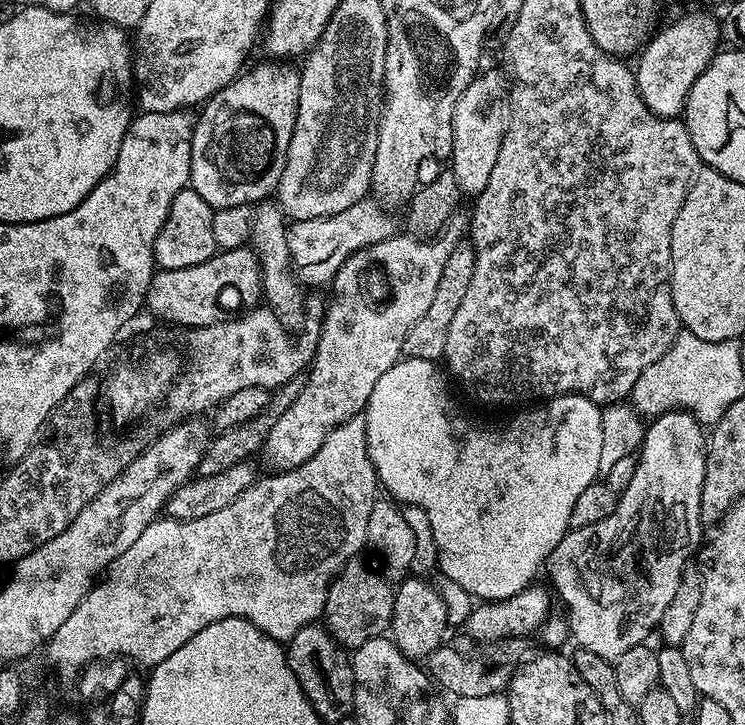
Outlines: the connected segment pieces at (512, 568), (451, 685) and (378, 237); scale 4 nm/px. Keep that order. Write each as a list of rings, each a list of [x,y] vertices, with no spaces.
[[[401,358],[401,359],[399,359],[399,360],[397,360],[397,361],[396,361],[396,364],[395,364],[395,365],[394,365],[394,366],[390,366],[390,370],[386,370],[386,374],[382,374],[382,378],[378,378],[378,383],[377,383],[377,384],[375,384],[375,386],[374,386],[374,394],[370,394],[370,402],[369,402],[369,403],[368,403],[368,407],[367,407],[367,408],[365,408],[365,409],[364,409],[364,411],[363,411],[363,413],[362,413],[362,415],[363,415],[363,418],[364,418],[364,425],[365,425],[365,426],[366,426],[366,446],[367,446],[367,447],[368,447],[368,453],[369,453],[369,454],[370,454],[370,462],[371,462],[371,463],[372,463],[372,465],[373,465],[373,466],[374,466],[374,470],[375,470],[375,471],[376,471],[376,479],[377,479],[377,481],[379,481],[379,483],[380,483],[380,484],[381,484],[381,485],[382,485],[382,488],[383,488],[383,491],[384,491],[384,488],[385,488],[385,490],[386,490],[386,491],[388,491],[388,492],[385,492],[385,493],[387,493],[387,495],[388,495],[388,496],[389,496],[389,497],[392,497],[392,498],[395,498],[395,499],[396,499],[396,500],[397,500],[397,501],[399,501],[399,503],[400,503],[400,504],[401,504],[401,505],[406,505],[406,504],[416,504],[416,505],[418,505],[418,506],[419,506],[419,508],[421,508],[421,509],[422,509],[422,510],[426,510],[426,511],[427,511],[427,512],[428,512],[428,517],[429,517],[429,518],[430,518],[430,528],[431,528],[431,529],[432,529],[432,530],[434,530],[434,542],[435,542],[435,543],[436,543],[436,562],[437,562],[437,565],[438,565],[438,568],[439,568],[439,571],[440,571],[440,572],[441,572],[441,573],[442,573],[442,575],[443,575],[443,576],[445,576],[445,577],[446,577],[446,578],[450,578],[450,582],[458,582],[458,586],[462,586],[462,590],[466,590],[466,591],[467,591],[467,592],[468,592],[468,593],[470,593],[470,594],[471,594],[471,596],[473,596],[473,598],[479,598],[479,599],[480,599],[480,600],[481,600],[481,601],[484,601],[484,602],[491,602],[491,601],[494,601],[494,600],[509,600],[509,598],[510,598],[510,597],[511,597],[511,596],[512,596],[512,593],[513,593],[513,591],[514,591],[514,590],[519,590],[519,589],[522,589],[522,588],[527,588],[527,587],[529,587],[529,585],[531,585],[531,584],[532,584],[532,583],[533,583],[533,581],[535,581],[535,580],[532,580],[532,579],[534,579],[534,578],[535,578],[535,576],[536,576],[536,567],[538,567],[538,566],[539,566],[539,564],[540,564],[540,563],[542,563],[542,562],[543,562],[543,560],[544,560],[544,559],[546,559],[546,558],[547,558],[547,556],[548,556],[548,555],[550,555],[550,554],[551,554],[551,552],[552,552],[552,551],[554,551],[554,550],[555,550],[555,548],[556,548],[556,547],[558,547],[558,546],[559,546],[559,544],[560,544],[560,539],[562,539],[562,538],[563,538],[563,536],[564,536],[564,532],[565,532],[565,533],[567,533],[567,532],[568,532],[568,531],[569,531],[569,527],[568,527],[568,523],[569,523],[569,522],[570,522],[570,510],[574,510],[574,502],[578,502],[578,497],[579,497],[579,496],[580,496],[580,495],[582,495],[582,490],[586,490],[586,486],[590,486],[590,485],[591,485],[591,484],[594,484],[594,483],[597,483],[597,480],[598,480],[598,477],[599,477],[599,476],[600,476],[600,472],[599,472],[599,463],[600,463],[600,461],[601,461],[601,447],[602,447],[602,418],[601,418],[601,417],[600,417],[600,414],[601,414],[601,411],[602,411],[602,408],[601,408],[601,405],[599,405],[599,404],[596,404],[596,403],[594,403],[594,402],[593,402],[593,400],[587,400],[587,398],[586,398],[586,397],[585,397],[585,396],[578,396],[578,395],[575,395],[575,394],[573,394],[573,395],[570,395],[570,396],[554,396],[554,397],[551,397],[551,398],[549,398],[549,399],[547,399],[547,400],[545,400],[545,401],[543,401],[543,403],[541,403],[541,404],[540,404],[540,405],[539,405],[539,406],[532,406],[532,407],[529,407],[529,408],[528,408],[528,409],[527,409],[527,410],[524,410],[524,411],[528,411],[528,410],[529,410],[529,412],[524,412],[524,413],[522,413],[522,414],[521,414],[521,416],[516,416],[516,417],[514,417],[514,418],[513,418],[513,420],[512,420],[512,421],[510,421],[510,422],[509,422],[509,424],[508,424],[508,425],[506,425],[506,426],[505,426],[505,428],[483,428],[483,426],[482,426],[482,425],[480,425],[480,424],[475,424],[475,422],[474,422],[474,421],[472,421],[472,420],[467,420],[467,418],[466,418],[466,417],[464,417],[464,416],[452,416],[452,396],[451,396],[451,394],[450,394],[450,393],[448,393],[448,384],[447,384],[447,382],[446,382],[446,381],[444,381],[444,376],[445,376],[445,373],[444,373],[444,372],[443,372],[443,371],[441,371],[441,372],[442,372],[442,373],[440,373],[440,372],[439,372],[439,370],[438,370],[438,369],[436,369],[436,368],[439,368],[439,367],[437,367],[437,365],[436,365],[436,364],[435,364],[435,363],[433,363],[433,361],[431,361],[431,360],[409,360],[409,359],[407,359],[407,358]]]
[[[509,638],[495,642],[464,640],[456,640],[453,644],[451,642],[441,644],[438,650],[429,654],[426,661],[429,677],[439,687],[441,684],[446,691],[453,692],[453,697],[456,698],[483,698],[486,694],[503,693],[514,678],[517,668],[529,655],[529,641],[524,638]]]
[[[365,198],[346,210],[338,210],[338,214],[291,221],[288,224],[288,246],[292,266],[301,285],[331,285],[346,258],[363,253],[373,244],[397,235],[396,220],[391,215],[395,216],[385,205]]]

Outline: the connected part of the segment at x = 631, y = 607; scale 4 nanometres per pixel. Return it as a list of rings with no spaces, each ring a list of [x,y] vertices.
[[[673,410],[670,412],[664,412],[662,415],[655,417],[647,425],[644,440],[641,442],[638,451],[638,459],[636,461],[636,469],[634,470],[634,478],[630,478],[630,486],[626,486],[623,492],[619,493],[618,503],[616,505],[616,509],[614,510],[614,514],[610,514],[610,518],[602,518],[602,522],[594,522],[594,526],[586,526],[585,528],[574,528],[571,529],[567,534],[568,537],[565,538],[564,541],[560,544],[560,557],[556,560],[556,592],[555,595],[558,597],[560,595],[560,600],[564,603],[564,608],[566,611],[566,619],[567,624],[570,629],[570,636],[573,641],[577,640],[575,643],[579,645],[581,648],[585,648],[588,652],[593,652],[594,654],[598,654],[602,658],[606,658],[610,661],[615,661],[617,656],[621,656],[622,654],[626,654],[626,650],[630,650],[630,646],[638,646],[639,644],[645,643],[649,639],[648,635],[655,633],[657,631],[658,625],[660,623],[660,619],[662,618],[662,614],[666,614],[666,606],[670,606],[670,602],[674,602],[674,594],[678,590],[678,582],[682,578],[682,574],[684,573],[684,568],[687,564],[693,559],[692,551],[695,550],[696,547],[699,549],[701,547],[700,544],[700,531],[702,531],[702,525],[700,523],[700,511],[702,510],[702,486],[704,485],[704,471],[706,470],[706,432],[705,429],[692,417],[689,412],[681,412],[679,410]]]

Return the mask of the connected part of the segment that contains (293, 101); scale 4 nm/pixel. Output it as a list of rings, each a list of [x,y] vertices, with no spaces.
[[[268,62],[272,64],[260,64],[253,72],[249,70],[241,71],[232,83],[226,85],[222,90],[218,90],[208,101],[199,109],[200,117],[195,117],[192,125],[192,153],[190,154],[190,187],[202,194],[206,203],[217,210],[224,207],[242,207],[244,205],[255,206],[262,200],[267,200],[273,195],[282,178],[282,170],[286,166],[286,154],[290,146],[290,138],[294,134],[294,126],[298,118],[298,98],[300,97],[300,74],[299,67],[291,68],[288,62]]]

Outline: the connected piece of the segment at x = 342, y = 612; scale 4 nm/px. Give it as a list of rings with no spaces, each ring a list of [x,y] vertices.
[[[353,558],[341,568],[340,573],[328,587],[328,597],[322,617],[323,623],[337,644],[345,649],[354,650],[375,636],[389,631],[394,614],[393,585],[379,571],[367,568],[363,559]]]

